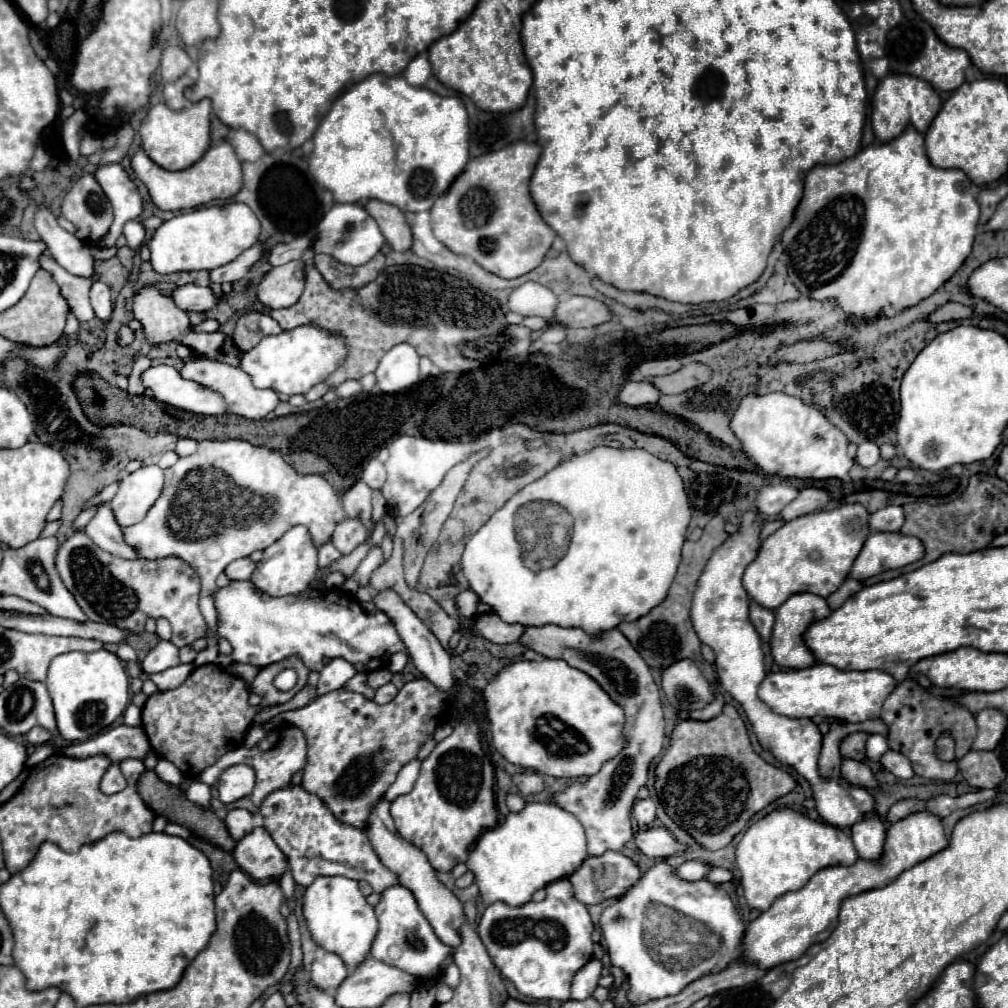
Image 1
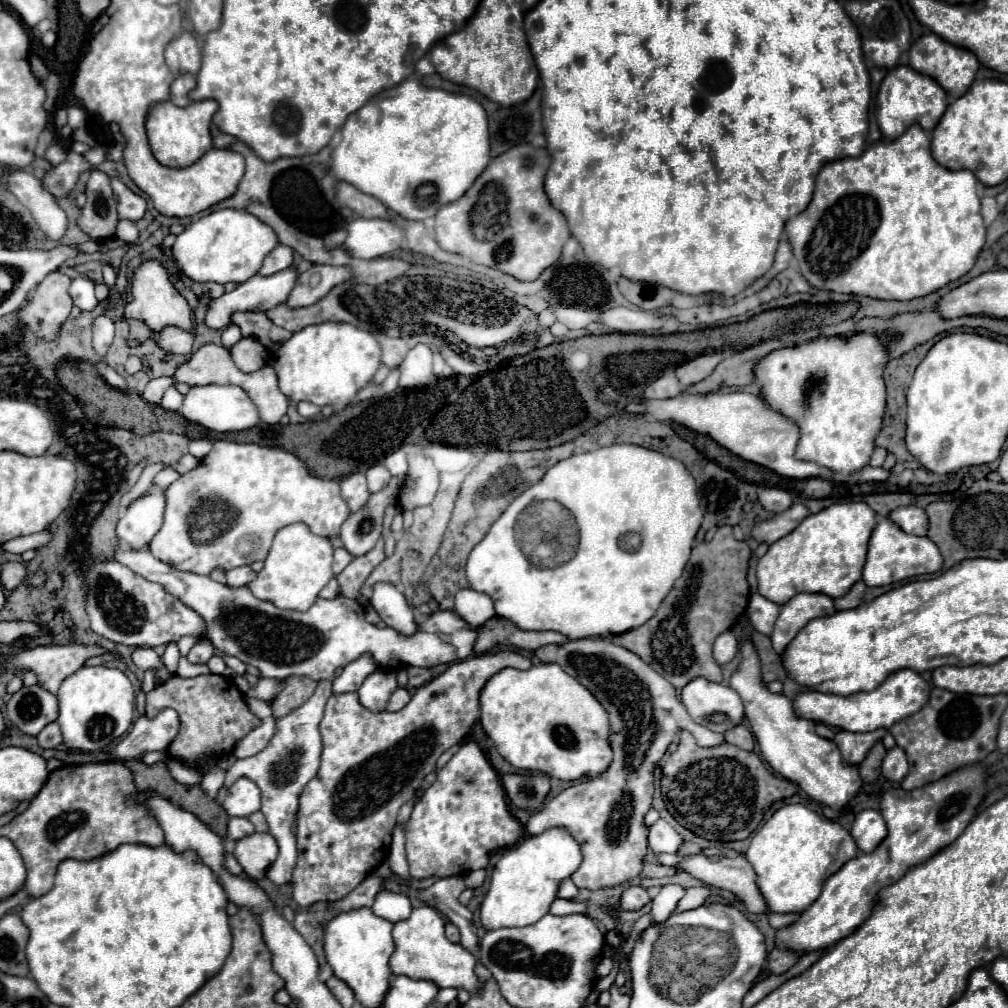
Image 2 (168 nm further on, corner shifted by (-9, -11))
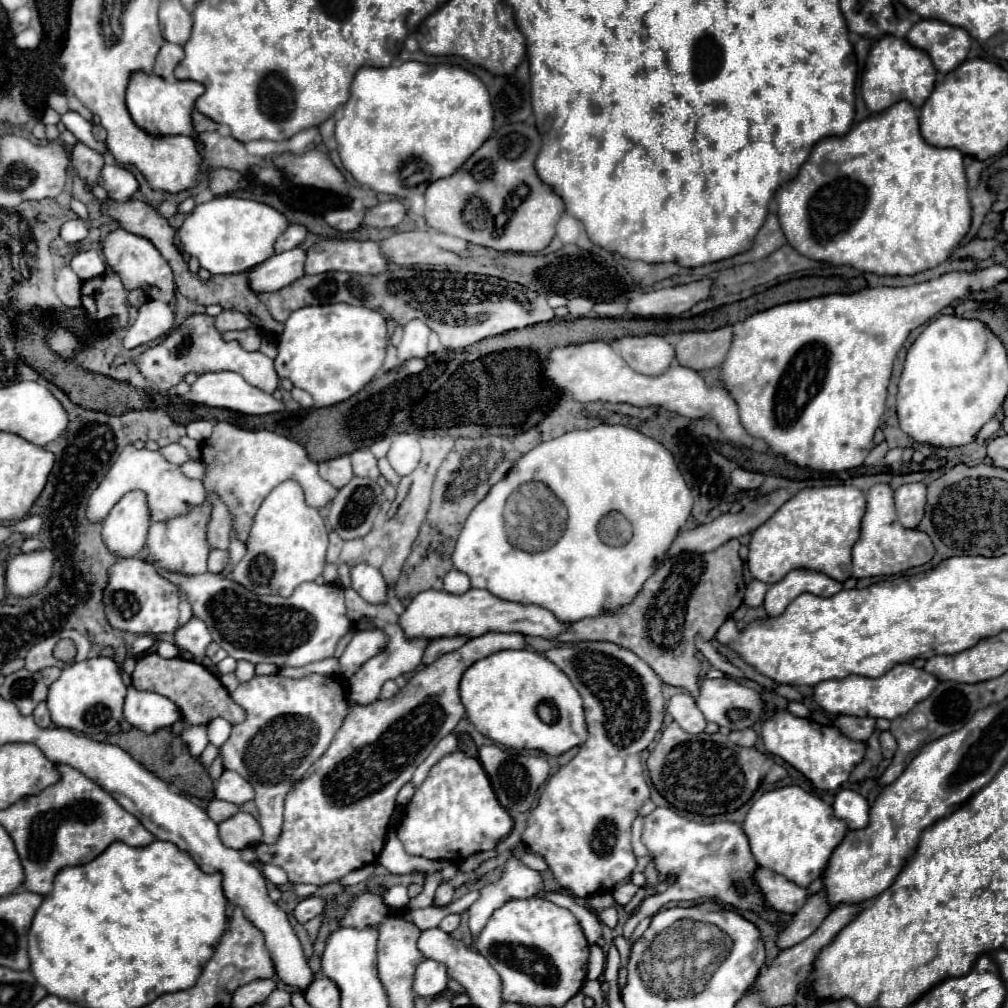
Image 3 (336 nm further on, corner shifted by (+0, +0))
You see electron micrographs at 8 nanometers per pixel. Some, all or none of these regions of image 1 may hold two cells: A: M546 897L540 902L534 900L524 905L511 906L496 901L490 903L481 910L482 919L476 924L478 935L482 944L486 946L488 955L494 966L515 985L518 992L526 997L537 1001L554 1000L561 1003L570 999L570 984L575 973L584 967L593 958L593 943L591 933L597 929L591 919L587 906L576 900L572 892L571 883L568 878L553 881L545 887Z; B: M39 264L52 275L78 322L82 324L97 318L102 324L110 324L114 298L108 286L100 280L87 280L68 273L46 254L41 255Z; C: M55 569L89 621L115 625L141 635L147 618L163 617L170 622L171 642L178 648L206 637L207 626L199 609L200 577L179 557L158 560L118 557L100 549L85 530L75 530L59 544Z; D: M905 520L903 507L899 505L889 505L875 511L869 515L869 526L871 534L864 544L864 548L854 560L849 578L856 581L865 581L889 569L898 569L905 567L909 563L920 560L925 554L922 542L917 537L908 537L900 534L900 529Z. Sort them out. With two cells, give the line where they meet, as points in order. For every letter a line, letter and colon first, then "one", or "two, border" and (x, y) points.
A: one
B: two, border (93, 280), (88, 295), (95, 317)
C: one
D: two, border (871, 532), (885, 532), (898, 532)

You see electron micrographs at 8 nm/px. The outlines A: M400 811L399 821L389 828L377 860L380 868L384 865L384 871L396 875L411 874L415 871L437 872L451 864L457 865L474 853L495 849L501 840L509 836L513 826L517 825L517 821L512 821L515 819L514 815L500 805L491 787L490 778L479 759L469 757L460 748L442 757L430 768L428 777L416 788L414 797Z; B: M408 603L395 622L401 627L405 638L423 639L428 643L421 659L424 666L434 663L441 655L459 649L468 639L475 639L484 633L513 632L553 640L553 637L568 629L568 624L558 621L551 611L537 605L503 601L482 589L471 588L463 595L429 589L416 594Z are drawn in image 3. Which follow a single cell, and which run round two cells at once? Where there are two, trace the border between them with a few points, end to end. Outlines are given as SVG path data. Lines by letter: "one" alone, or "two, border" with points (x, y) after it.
A: two, border (394, 826), (397, 838), (408, 854), (423, 856), (431, 860), (448, 860), (451, 863)
B: two, border (469, 638), (465, 635), (457, 635), (436, 638), (428, 643)

